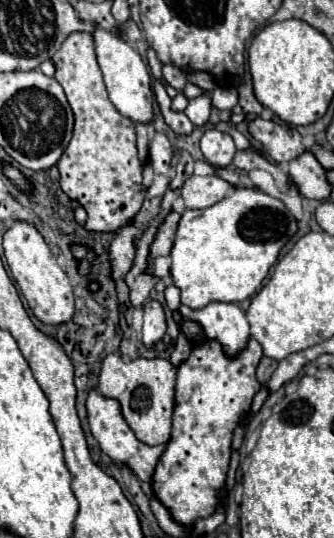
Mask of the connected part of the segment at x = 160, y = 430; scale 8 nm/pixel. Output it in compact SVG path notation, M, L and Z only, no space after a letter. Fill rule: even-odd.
M109 354L101 364L99 374L99 392L105 398L113 398L121 406L121 414L135 436L149 444L165 444L171 436L171 416L175 406L175 376L177 368L163 358L135 358L131 362L123 362L119 354Z

